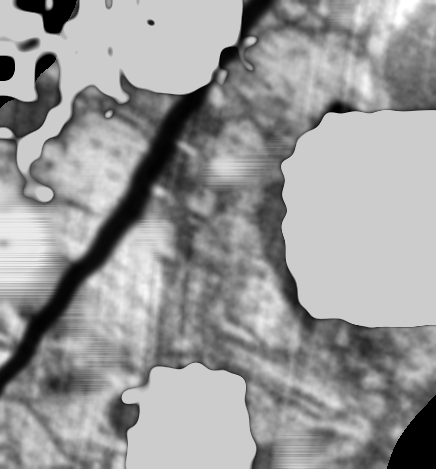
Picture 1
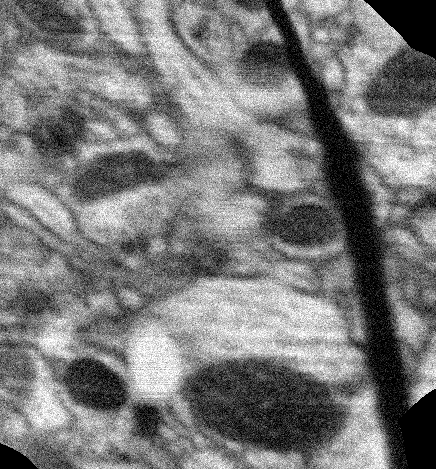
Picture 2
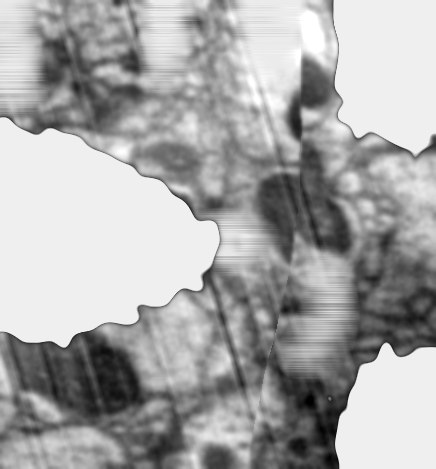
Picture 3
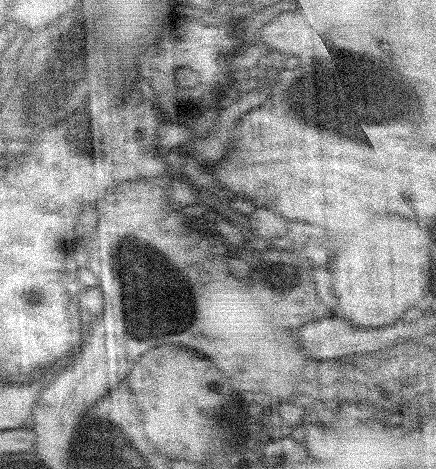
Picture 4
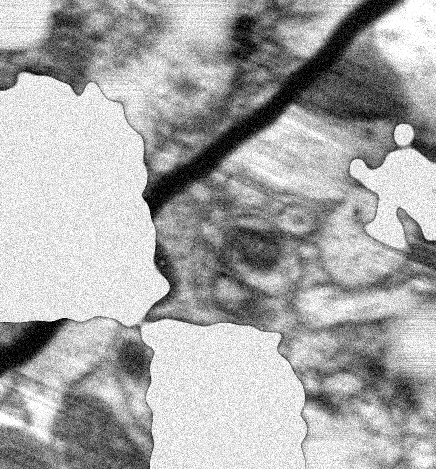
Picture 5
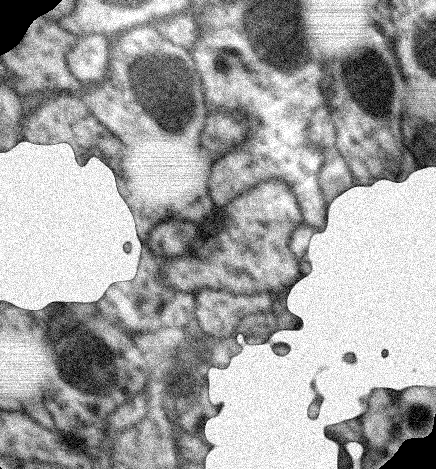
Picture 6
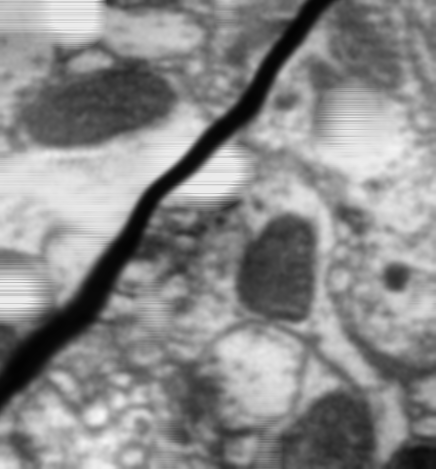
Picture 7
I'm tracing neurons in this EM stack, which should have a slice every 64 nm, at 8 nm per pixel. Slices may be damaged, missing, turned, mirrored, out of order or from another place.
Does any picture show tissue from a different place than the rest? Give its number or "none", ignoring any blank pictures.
6

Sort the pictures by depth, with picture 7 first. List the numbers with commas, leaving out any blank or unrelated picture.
7, 4, 5, 3, 1, 2

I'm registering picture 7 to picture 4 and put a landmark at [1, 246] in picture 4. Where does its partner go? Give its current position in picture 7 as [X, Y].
[428, 222]

